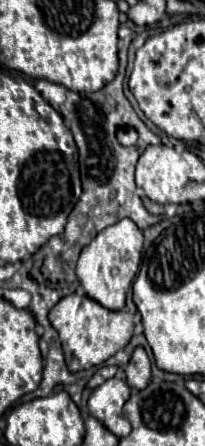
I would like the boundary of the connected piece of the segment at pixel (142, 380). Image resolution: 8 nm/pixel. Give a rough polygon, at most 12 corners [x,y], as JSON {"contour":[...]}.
{"contour":[[136,348],[126,372],[130,388],[144,390],[152,378],[150,358]]}

